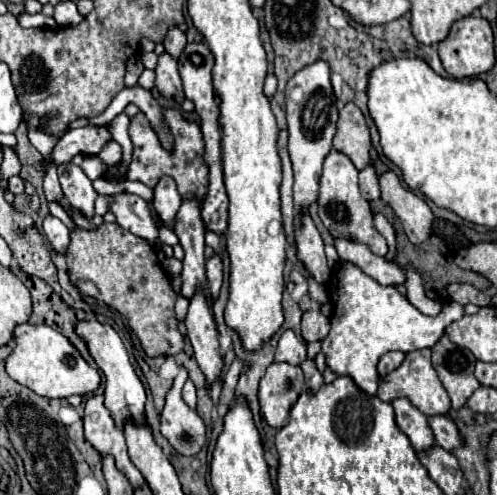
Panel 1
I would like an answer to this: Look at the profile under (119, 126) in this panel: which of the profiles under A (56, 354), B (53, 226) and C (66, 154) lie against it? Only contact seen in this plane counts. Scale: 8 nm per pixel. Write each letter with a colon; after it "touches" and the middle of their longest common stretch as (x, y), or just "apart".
A: apart
B: apart
C: touches (110, 132)

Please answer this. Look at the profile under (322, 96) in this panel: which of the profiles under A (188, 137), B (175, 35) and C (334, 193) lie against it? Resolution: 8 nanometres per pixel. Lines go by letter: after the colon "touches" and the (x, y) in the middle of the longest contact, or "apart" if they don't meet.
A: apart
B: apart
C: touches (321, 174)

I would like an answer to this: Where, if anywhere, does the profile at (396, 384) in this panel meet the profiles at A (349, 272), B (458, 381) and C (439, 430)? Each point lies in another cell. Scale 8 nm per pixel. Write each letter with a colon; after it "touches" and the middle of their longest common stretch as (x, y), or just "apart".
A: touches (417, 349)
B: touches (440, 379)
C: touches (437, 414)

